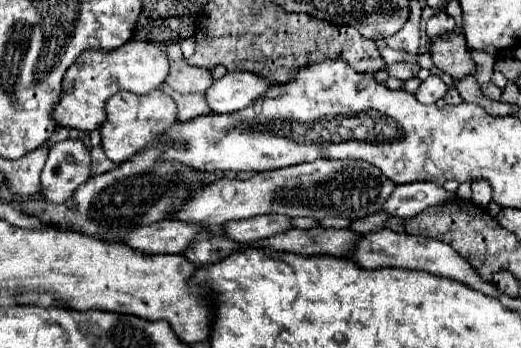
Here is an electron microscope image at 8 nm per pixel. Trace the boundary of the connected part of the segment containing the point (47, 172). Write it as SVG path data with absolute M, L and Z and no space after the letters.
M78 139L52 145L42 169L42 195L52 203L68 201L90 177L90 149Z

